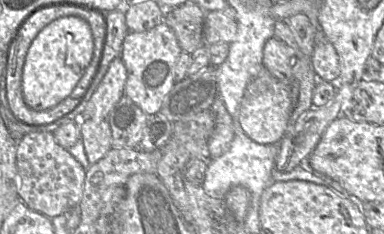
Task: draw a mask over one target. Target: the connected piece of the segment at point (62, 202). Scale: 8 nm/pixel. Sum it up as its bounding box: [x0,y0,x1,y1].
[17,131,86,218]

